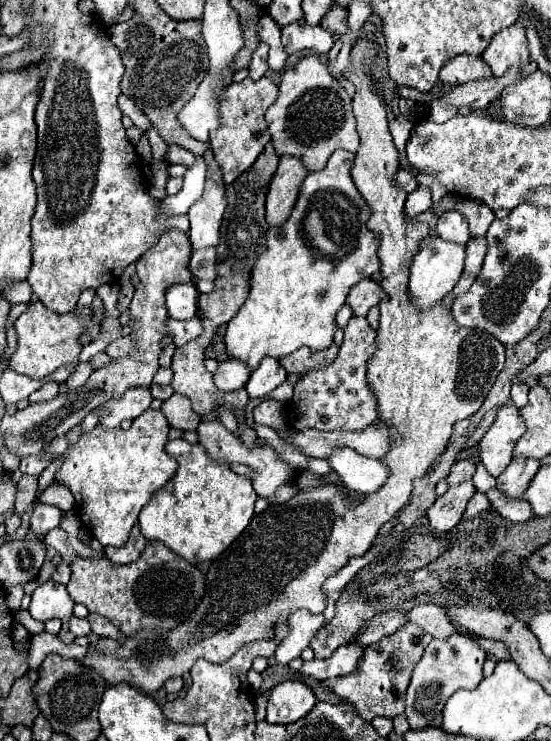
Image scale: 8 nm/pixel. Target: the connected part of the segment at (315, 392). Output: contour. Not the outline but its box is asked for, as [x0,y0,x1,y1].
[288,318,378,432]

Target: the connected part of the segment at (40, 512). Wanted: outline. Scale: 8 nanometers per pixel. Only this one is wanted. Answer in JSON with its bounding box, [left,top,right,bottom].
[30,502,60,536]

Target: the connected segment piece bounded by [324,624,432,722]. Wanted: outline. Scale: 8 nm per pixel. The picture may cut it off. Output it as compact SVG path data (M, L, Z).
M406 624L404 628L396 630L394 634L384 636L384 640L366 646L364 658L358 664L356 672L348 674L348 676L324 680L324 686L328 686L338 696L342 696L350 704L354 704L356 710L360 712L360 716L364 716L364 720L368 720L368 722L376 716L394 718L398 714L404 714L406 688L410 684L412 670L418 664L418 660L422 658L430 640L432 640L432 636L426 634L422 628L418 628L416 624Z

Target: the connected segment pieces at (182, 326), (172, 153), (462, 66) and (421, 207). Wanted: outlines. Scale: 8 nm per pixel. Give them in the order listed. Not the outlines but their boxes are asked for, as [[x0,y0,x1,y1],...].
[[168,318,202,346],[166,146,194,164],[440,56,492,84],[406,186,432,218]]

